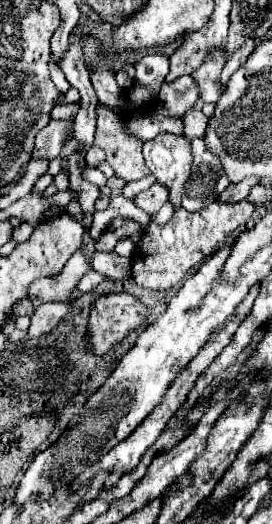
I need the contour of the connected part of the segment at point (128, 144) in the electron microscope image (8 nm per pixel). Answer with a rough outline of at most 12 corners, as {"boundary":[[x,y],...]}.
{"boundary":[[97,109],[95,145],[115,177],[149,175],[141,141],[123,131],[123,115]]}

